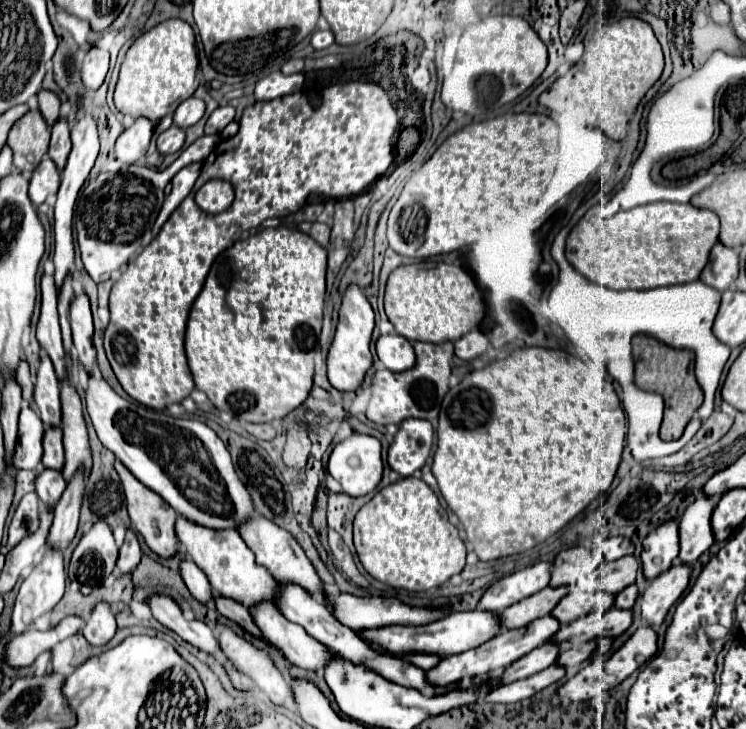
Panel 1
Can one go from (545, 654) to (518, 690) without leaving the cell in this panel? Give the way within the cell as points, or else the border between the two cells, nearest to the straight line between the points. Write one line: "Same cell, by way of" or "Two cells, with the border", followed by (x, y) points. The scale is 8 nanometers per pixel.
Two cells, with the border (496, 685), (513, 683), (518, 679), (535, 675), (557, 664)

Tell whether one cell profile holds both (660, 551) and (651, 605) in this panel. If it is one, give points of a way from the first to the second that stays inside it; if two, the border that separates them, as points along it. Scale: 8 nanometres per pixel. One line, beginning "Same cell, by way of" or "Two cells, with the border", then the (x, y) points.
Two cells, with the border (649, 580), (670, 569), (673, 562), (678, 559)

